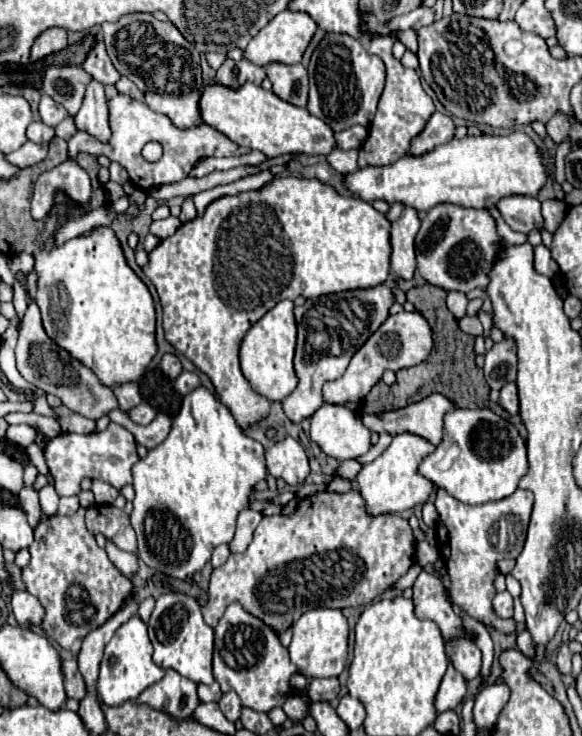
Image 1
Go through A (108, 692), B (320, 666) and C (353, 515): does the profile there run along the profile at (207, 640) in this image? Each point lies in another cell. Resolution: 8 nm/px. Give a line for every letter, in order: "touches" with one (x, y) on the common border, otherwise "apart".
A: touches (152, 649)
B: apart
C: touches (203, 618)

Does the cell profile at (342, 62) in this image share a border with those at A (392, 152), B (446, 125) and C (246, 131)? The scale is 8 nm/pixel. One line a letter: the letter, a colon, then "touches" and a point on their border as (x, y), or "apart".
A: touches (384, 78)
B: apart
C: touches (321, 120)

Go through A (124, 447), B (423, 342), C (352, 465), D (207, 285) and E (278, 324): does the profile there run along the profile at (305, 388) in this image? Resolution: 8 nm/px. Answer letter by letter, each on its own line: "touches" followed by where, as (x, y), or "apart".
A: apart
B: touches (350, 360)
C: apart
D: touches (363, 287)
E: touches (294, 356)

